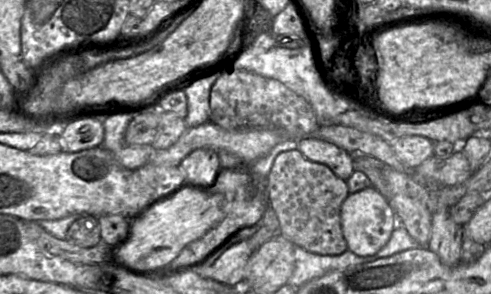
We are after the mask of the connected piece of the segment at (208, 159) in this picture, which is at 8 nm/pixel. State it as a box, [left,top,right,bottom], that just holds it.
[180,148,221,190]

